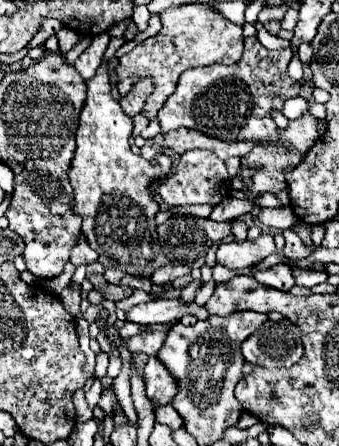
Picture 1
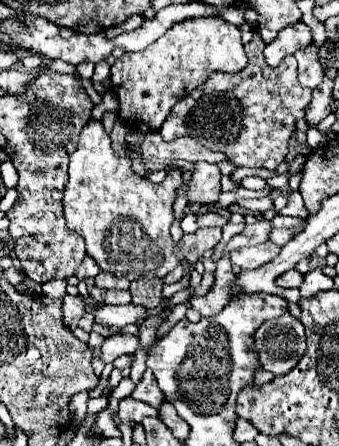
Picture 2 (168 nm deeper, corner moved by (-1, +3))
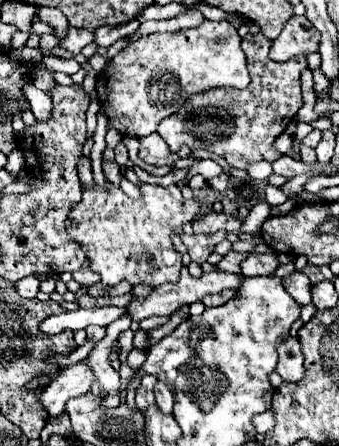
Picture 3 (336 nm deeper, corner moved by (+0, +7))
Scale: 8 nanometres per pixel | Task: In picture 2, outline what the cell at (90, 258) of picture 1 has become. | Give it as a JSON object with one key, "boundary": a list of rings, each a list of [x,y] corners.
{"boundary":[[[87,255],[87,257],[83,259],[83,263],[81,263],[81,267],[77,269],[75,275],[77,275],[79,279],[85,279],[85,277],[95,277],[99,271],[101,271],[99,265],[97,265],[97,263]]]}

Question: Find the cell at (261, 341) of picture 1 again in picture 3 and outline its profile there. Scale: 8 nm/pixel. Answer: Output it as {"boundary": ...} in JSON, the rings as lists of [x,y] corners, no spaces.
{"boundary":[[[286,337],[278,345],[278,365],[276,371],[282,375],[286,383],[298,383],[304,377],[304,363],[302,363],[302,351],[296,337]]]}

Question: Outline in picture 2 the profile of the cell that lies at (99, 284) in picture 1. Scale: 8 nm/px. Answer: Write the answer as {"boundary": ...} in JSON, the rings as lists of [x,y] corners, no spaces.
{"boundary":[[[105,291],[101,303],[131,303],[129,291]]]}

